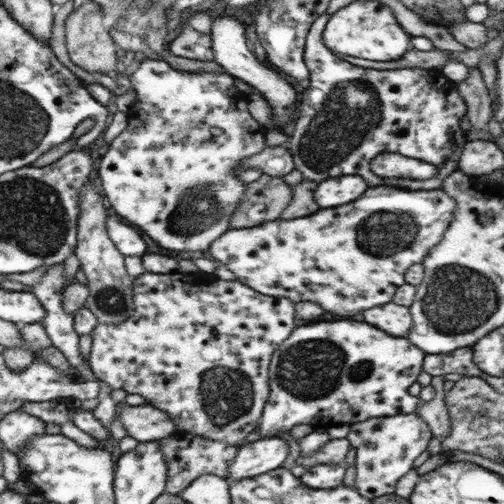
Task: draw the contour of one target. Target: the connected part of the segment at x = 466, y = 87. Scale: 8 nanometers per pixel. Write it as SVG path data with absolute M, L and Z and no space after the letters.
M477 67L468 68L468 78L455 84L461 98L467 104L467 117L474 130L486 132L492 118L492 99L483 76Z

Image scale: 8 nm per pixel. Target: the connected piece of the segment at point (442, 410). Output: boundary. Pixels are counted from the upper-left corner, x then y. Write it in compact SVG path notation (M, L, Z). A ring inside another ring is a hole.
M433 376L430 385L434 386L436 396L428 402L422 401L416 409L417 416L420 416L429 426L429 431L433 437L444 441L446 436L452 430L450 426L450 417L448 416L448 408L445 403L444 377Z

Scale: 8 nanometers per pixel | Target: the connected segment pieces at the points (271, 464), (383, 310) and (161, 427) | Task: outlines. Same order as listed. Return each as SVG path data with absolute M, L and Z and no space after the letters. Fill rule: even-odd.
M280 437L244 442L228 467L228 480L252 478L280 468L289 452L288 443Z
M393 300L385 305L373 306L362 312L364 322L397 337L406 337L413 320L409 307L400 306Z
M150 404L125 405L118 411L118 419L127 435L140 442L159 441L176 433L178 428L169 415Z

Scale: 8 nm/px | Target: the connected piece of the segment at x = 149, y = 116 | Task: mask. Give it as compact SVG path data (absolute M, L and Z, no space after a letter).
M145 58L141 63L133 67L126 82L134 88L136 92L135 103L130 108L130 118L127 127L122 130L112 143L109 143L109 151L101 158L100 170L96 176L102 181L102 189L108 201L110 201L111 212L118 216L123 222L131 227L138 226L140 232L144 232L150 240L153 240L157 247L173 250L179 254L209 250L210 245L218 237L222 236L229 227L229 221L237 205L241 202L242 195L245 193L246 185L242 185L241 174L237 172L237 165L240 161L249 159L254 154L260 153L266 148L265 134L268 132L266 126L262 126L248 110L249 96L234 86L232 75L222 72L186 72L174 69L164 59Z

